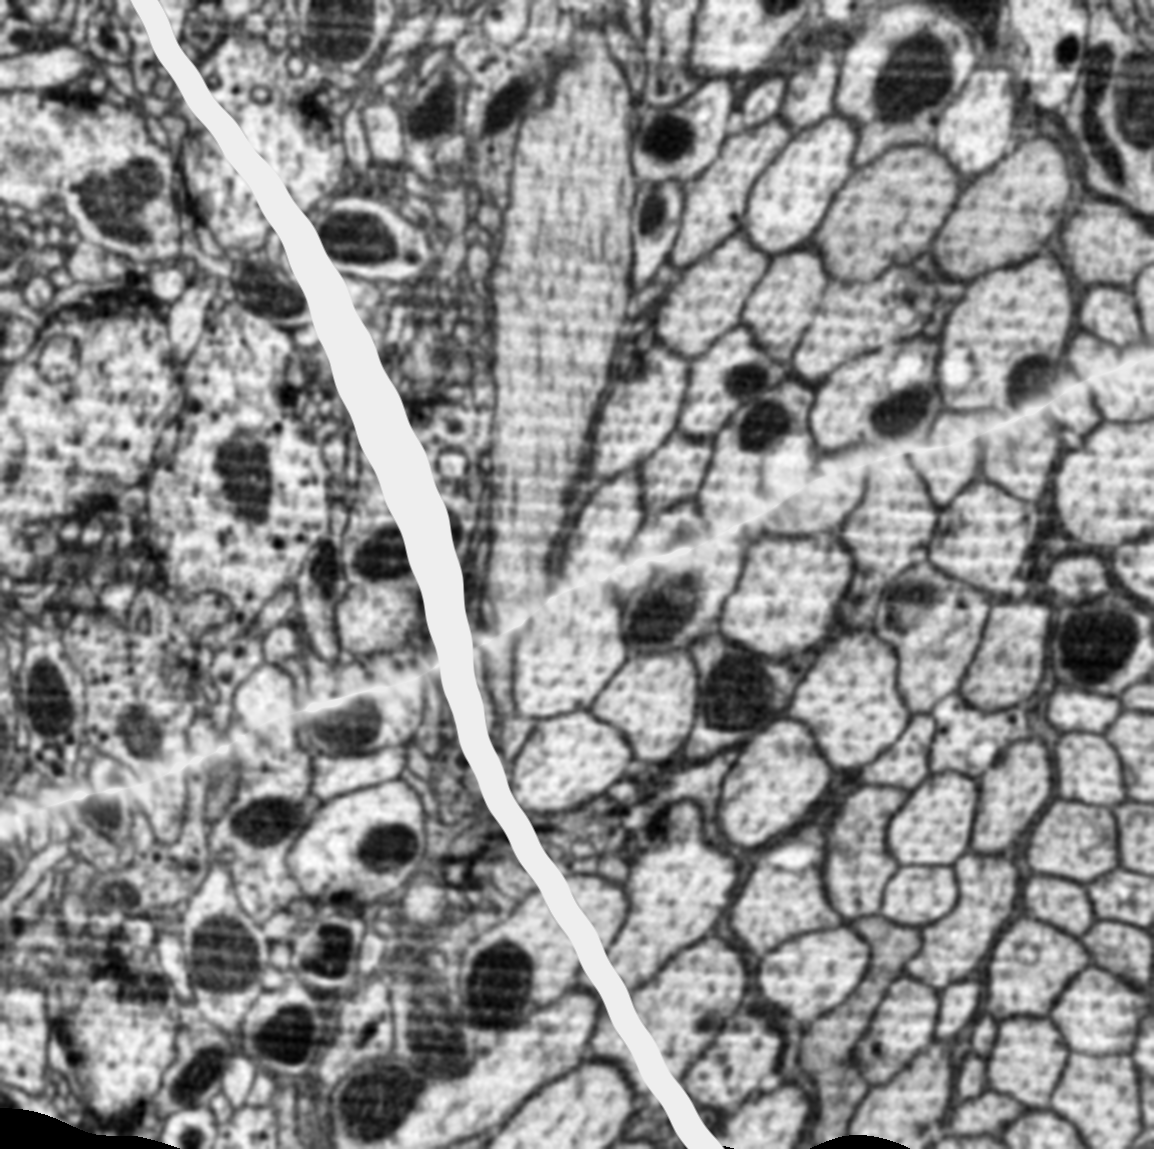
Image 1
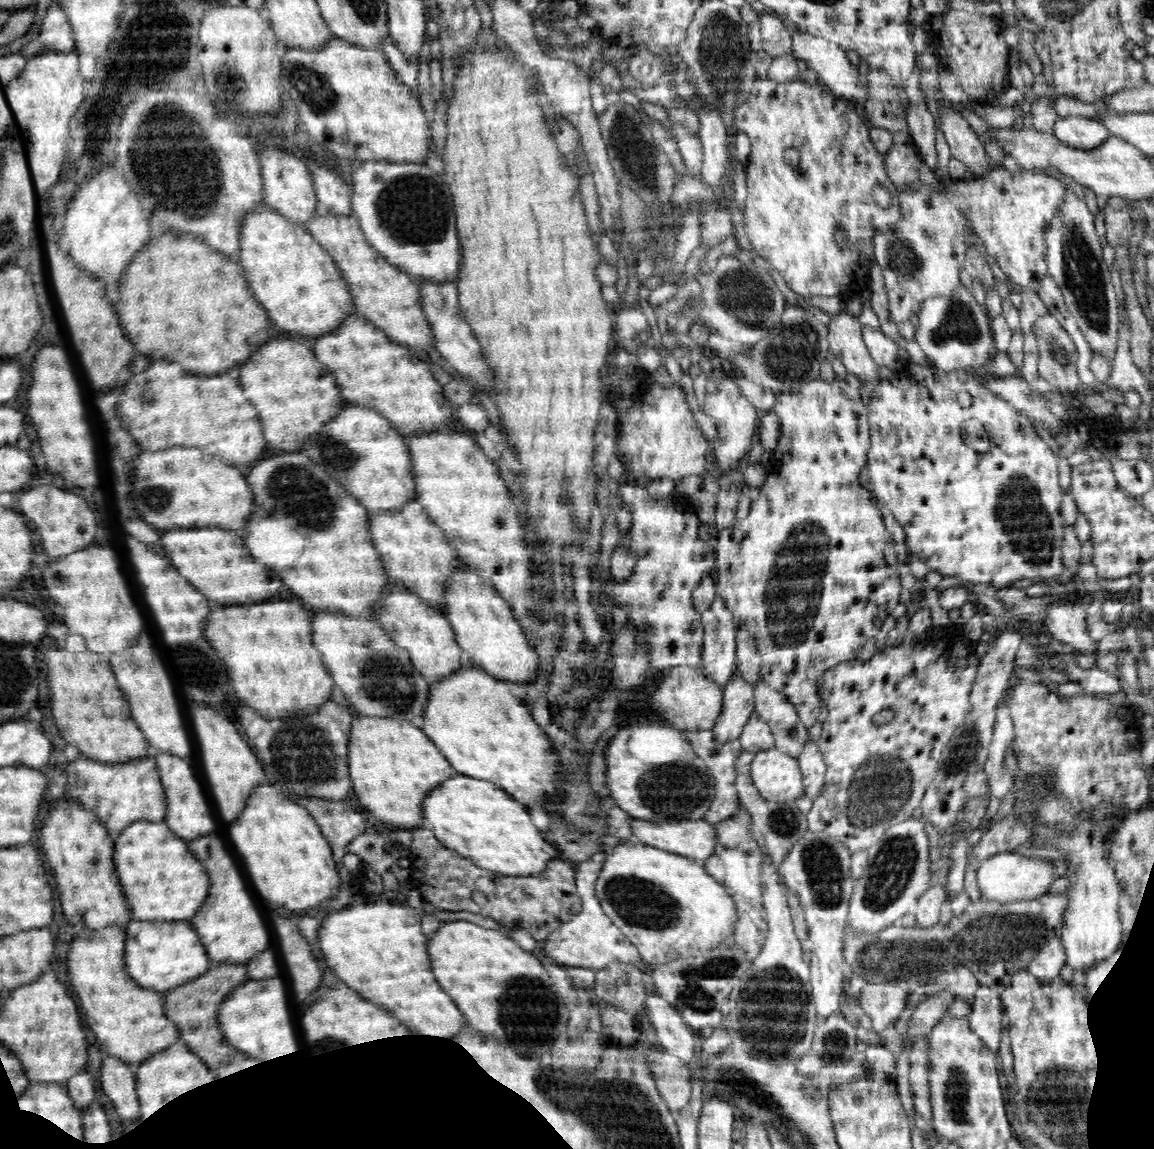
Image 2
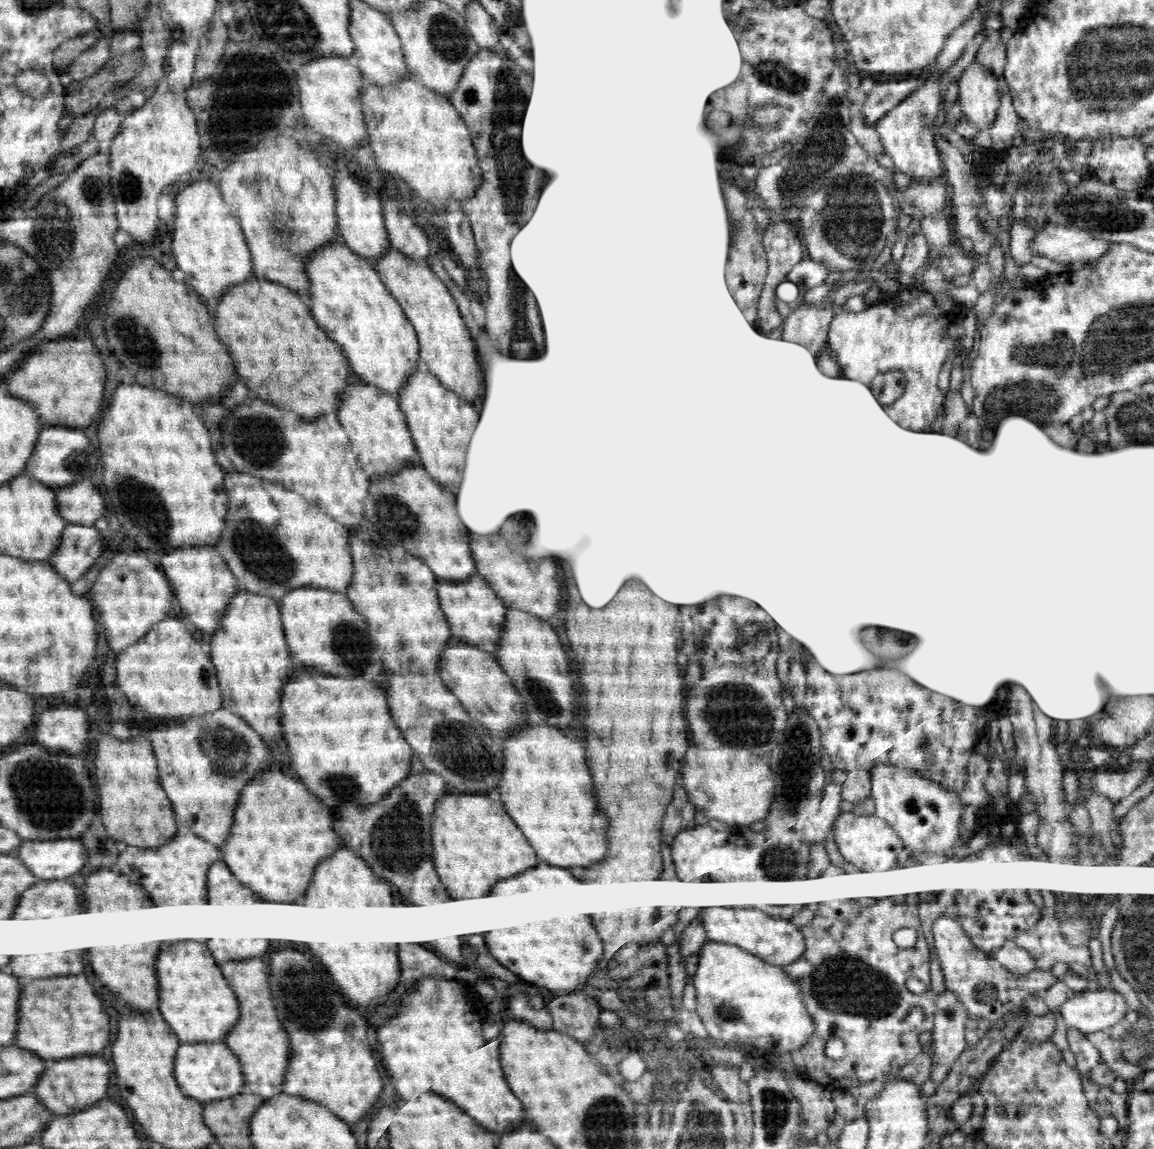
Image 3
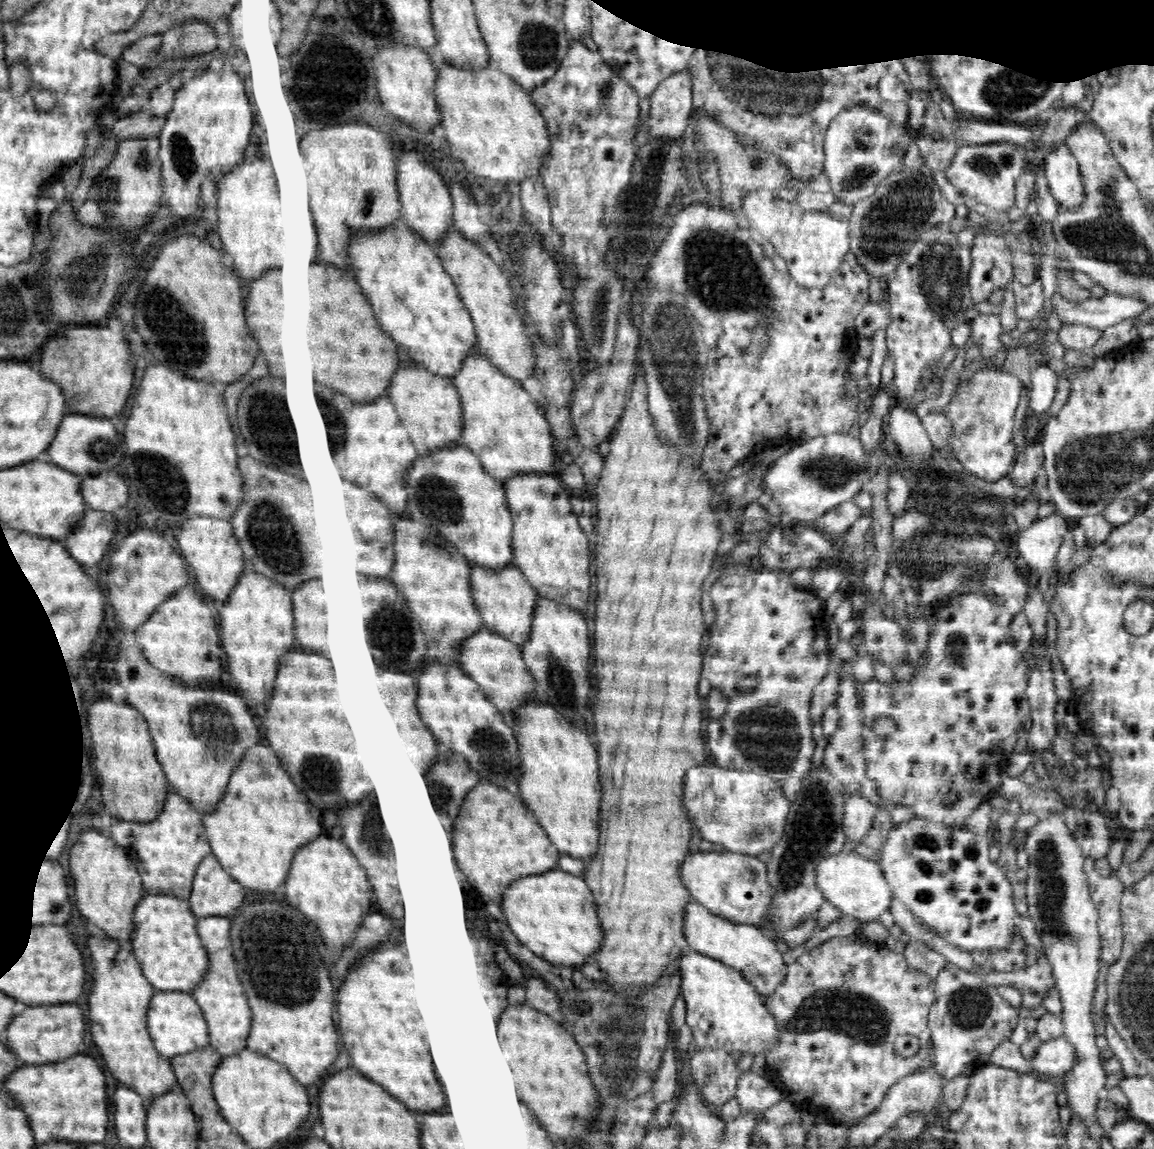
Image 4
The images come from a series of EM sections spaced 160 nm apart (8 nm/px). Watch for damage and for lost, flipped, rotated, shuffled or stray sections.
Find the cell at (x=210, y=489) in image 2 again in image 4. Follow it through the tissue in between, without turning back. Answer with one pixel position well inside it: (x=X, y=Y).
(x=289, y=531)

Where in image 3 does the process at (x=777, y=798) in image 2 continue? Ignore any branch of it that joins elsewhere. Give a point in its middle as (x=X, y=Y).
(x=870, y=844)

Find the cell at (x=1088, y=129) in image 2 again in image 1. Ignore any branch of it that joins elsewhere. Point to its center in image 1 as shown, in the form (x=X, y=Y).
(x=14, y=35)

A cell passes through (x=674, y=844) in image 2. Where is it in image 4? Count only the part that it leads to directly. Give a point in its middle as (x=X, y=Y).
(x=742, y=946)

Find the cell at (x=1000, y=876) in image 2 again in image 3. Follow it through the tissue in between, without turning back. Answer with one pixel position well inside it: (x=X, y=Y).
(x=1096, y=1009)

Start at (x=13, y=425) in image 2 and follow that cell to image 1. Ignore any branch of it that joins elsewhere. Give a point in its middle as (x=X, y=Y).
(x=1089, y=357)

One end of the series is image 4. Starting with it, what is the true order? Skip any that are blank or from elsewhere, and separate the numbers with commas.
4, 3, 1, 2

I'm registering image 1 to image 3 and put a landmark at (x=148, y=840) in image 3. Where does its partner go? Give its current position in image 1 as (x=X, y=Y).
(x=1003, y=697)

